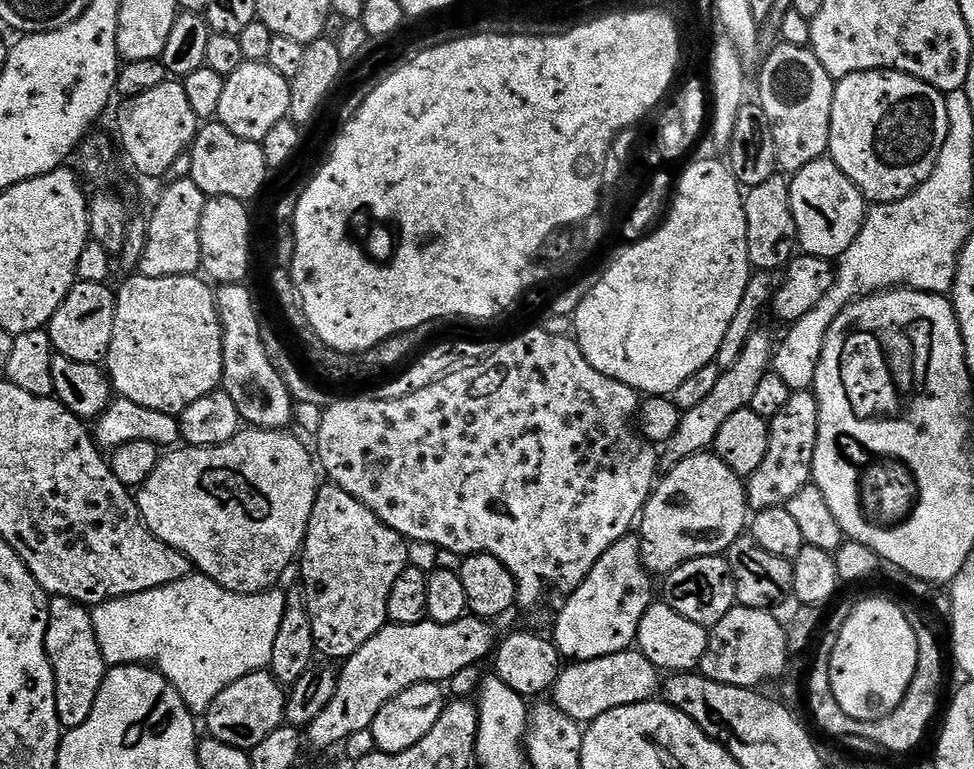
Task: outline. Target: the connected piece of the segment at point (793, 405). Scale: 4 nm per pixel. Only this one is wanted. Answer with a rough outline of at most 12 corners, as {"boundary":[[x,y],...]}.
{"boundary":[[793,395],[771,417],[766,457],[746,480],[751,511],[811,483],[818,410]]}

